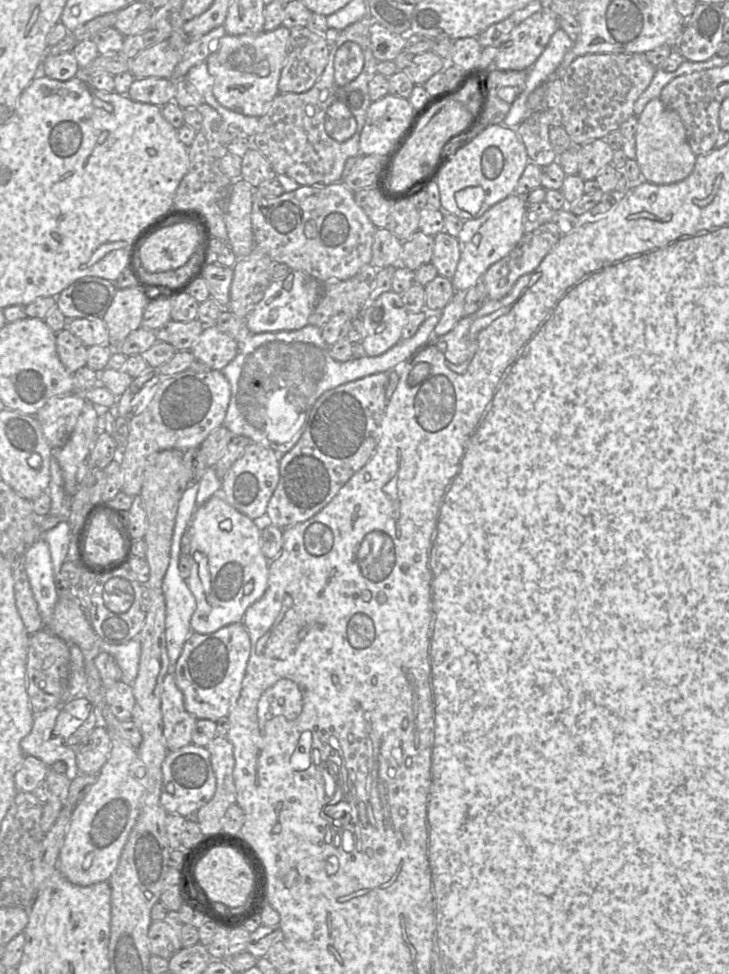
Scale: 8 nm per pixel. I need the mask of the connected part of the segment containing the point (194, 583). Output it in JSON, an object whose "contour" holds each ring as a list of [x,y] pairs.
{"contour":[[[213,495],[198,507],[190,523],[193,558],[187,585],[196,600],[192,629],[214,633],[224,626],[242,622],[249,606],[258,601],[269,585],[270,560],[261,549],[261,530],[254,520],[231,506],[222,495]]]}

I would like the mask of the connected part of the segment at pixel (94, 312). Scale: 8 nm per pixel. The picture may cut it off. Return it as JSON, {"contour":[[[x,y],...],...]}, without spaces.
{"contour":[[[86,276],[72,283],[56,297],[56,307],[67,320],[103,318],[116,291],[114,282]]]}

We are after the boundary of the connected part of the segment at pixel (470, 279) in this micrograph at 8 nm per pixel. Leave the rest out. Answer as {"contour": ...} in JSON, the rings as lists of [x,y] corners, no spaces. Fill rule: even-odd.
{"contour":[[[514,193],[489,208],[481,217],[465,220],[457,236],[460,259],[451,279],[456,292],[466,292],[475,286],[490,266],[513,250],[525,234],[525,211],[526,206],[522,198]]]}

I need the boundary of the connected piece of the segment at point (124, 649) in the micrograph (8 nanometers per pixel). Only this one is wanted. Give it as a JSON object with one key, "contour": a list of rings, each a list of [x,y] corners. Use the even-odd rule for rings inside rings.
{"contour":[[[139,636],[125,644],[118,645],[107,643],[104,640],[98,640],[98,647],[93,647],[90,650],[109,653],[116,660],[122,671],[121,681],[126,684],[132,684],[134,682],[138,674],[141,654]]]}

